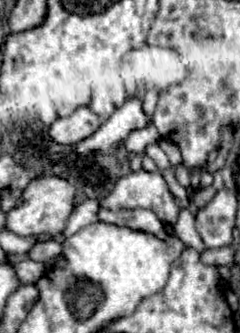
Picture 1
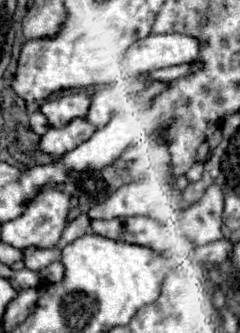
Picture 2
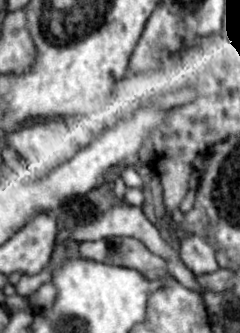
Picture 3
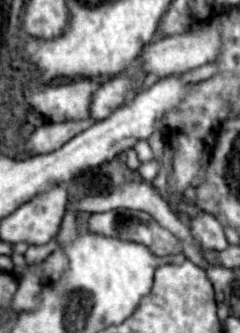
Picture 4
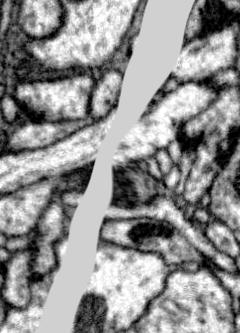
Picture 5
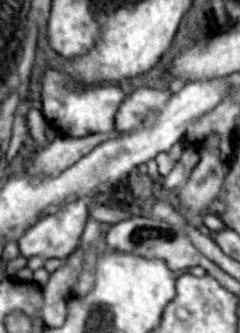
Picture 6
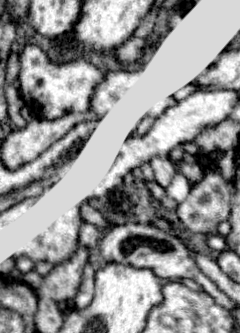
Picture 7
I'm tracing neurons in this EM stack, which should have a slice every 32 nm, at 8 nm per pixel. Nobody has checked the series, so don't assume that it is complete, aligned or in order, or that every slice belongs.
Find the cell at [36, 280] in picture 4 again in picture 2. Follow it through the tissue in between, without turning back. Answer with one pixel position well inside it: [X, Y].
[22, 309]

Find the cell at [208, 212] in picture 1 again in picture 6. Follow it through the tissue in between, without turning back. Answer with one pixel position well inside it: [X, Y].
[231, 243]

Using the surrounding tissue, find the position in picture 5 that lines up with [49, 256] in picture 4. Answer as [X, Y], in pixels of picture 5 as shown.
[31, 248]

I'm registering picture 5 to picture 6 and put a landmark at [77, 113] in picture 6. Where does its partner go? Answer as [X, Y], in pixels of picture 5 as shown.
[51, 98]

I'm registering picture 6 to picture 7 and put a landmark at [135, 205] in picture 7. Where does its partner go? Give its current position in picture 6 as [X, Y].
[139, 197]

